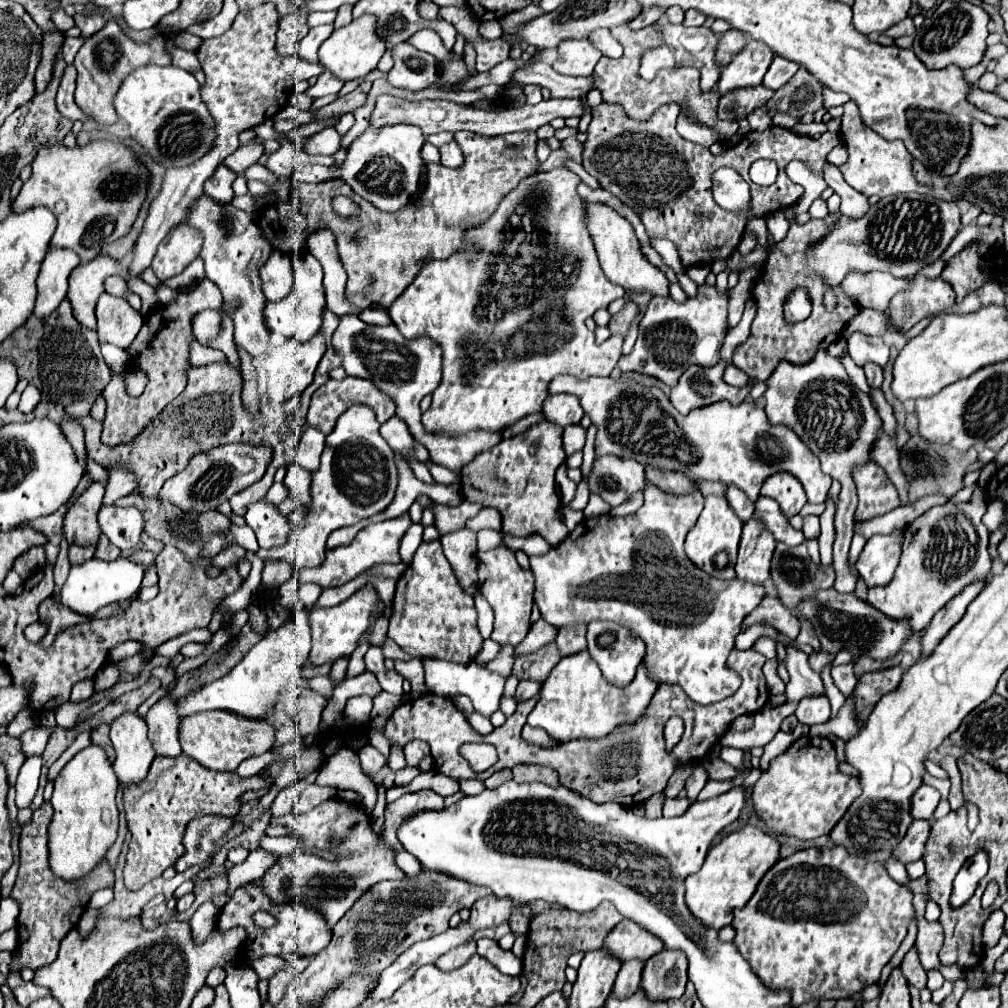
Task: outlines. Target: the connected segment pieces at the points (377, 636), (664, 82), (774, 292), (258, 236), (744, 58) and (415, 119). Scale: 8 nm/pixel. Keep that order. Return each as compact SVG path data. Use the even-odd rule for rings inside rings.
M364 586L362 590L358 590L356 594L352 594L348 600L344 600L342 604L334 606L334 608L312 608L308 612L308 622L310 622L310 632L312 632L312 656L310 662L314 666L324 666L324 664L334 664L338 658L350 658L350 654L356 650L362 634L370 632L370 644L372 646L382 646L386 640L386 628L388 628L388 620L384 616L384 612L380 614L380 618L376 620L376 624L372 624L372 612L378 604L378 594L372 586Z
M628 24L612 28L612 34L618 38L618 42L624 46L624 54L618 60L606 58L602 56L592 72L592 80L594 80L594 88L598 88L602 92L602 98L606 102L614 102L614 104L622 104L626 114L638 120L646 120L654 114L654 110L658 110L662 104L668 102L676 102L676 104L684 104L690 112L690 116L710 128L714 128L716 132L720 132L722 136L732 136L738 130L738 122L726 122L718 118L718 92L710 90L710 92L702 92L700 88L700 72L692 67L679 67L676 69L663 69L658 72L655 79L646 82L640 78L638 74L638 66L640 66L640 56L658 46L660 44L660 34L648 26L644 30L632 32L628 28Z
M840 212L828 214L822 220L810 220L806 224L792 222L788 236L780 244L776 244L774 252L768 256L764 268L760 270L756 284L752 288L752 298L756 302L756 318L752 322L748 340L736 348L732 358L732 364L742 372L746 372L750 378L758 378L764 382L782 360L790 364L808 364L818 350L828 348L832 342L836 342L844 326L860 312L860 306L854 304L854 300L850 300L850 296L846 296L842 288L836 288L836 296L838 296L836 310L826 312L822 304L822 294L826 284L820 282L818 272L810 272L810 268L806 268L806 244L814 244L814 240L822 240L822 236L826 236L826 232L830 232L830 228L838 224L838 220L840 220ZM798 286L810 292L812 314L804 322L788 324L782 316L782 304L788 292Z
M202 196L190 210L188 222L192 226L200 228L204 234L202 260L204 260L206 278L220 288L226 302L236 300L240 304L232 312L236 344L240 344L244 350L248 350L254 358L262 356L268 350L268 336L270 336L266 332L266 324L264 324L264 316L262 316L266 298L260 288L260 278L250 268L257 269L257 262L264 262L268 258L268 254L272 252L272 246L262 236L262 230L258 226L258 216L236 210L232 204L226 204L226 206L214 204L208 196Z
M750 40L746 44L746 50L742 50L724 70L718 80L718 92L726 94L734 88L746 88L746 86L758 86L762 84L762 78L774 58L774 52L766 48L766 44Z
M382 94L376 98L376 106L370 114L370 128L384 128L388 124L414 124L418 126L426 136L436 134L442 130L458 132L468 130L480 136L500 136L508 132L522 132L522 130L538 130L540 126L548 124L554 118L570 118L570 116L582 116L582 102L578 98L566 98L566 100L542 100L540 104L524 104L518 108L504 108L504 110L484 110L474 104L464 106L450 100L404 100L396 96Z

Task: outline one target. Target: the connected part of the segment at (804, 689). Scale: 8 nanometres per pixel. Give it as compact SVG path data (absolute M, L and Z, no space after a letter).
M786 648L786 652L788 652L788 658L784 664L790 674L790 682L786 684L788 700L798 702L806 696L826 696L820 674L808 666L808 654L796 648Z

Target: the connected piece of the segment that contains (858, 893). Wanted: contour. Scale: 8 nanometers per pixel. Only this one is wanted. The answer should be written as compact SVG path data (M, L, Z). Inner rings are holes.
M836 846L836 848L810 848L810 850L800 850L788 858L782 858L776 866L770 868L770 872L762 878L762 882L758 884L758 890L754 892L754 896L750 898L750 902L740 908L740 910L734 910L734 920L732 920L732 926L736 930L736 938L734 938L734 944L738 946L740 954L750 962L754 974L768 986L768 988L774 988L774 990L790 990L792 992L792 1006L800 1006L802 1002L808 1002L808 1000L826 1000L826 998L832 998L832 1000L838 1000L838 998L850 998L858 992L862 992L866 986L870 984L876 984L880 980L880 972L882 968L890 962L890 958L896 954L896 950L900 948L902 940L906 938L906 930L908 930L908 924L914 916L914 906L912 906L912 892L894 882L888 872L884 870L882 864L874 864L866 858L860 858L860 856L852 856L848 854L846 848L842 846Z

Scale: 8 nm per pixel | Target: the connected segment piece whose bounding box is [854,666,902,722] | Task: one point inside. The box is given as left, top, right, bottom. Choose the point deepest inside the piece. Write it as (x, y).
(871, 687)

